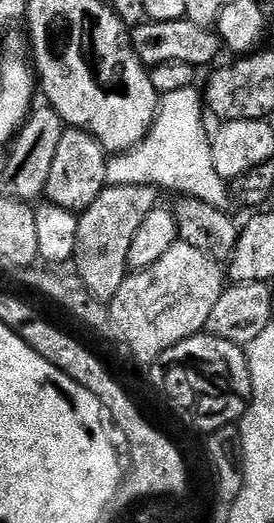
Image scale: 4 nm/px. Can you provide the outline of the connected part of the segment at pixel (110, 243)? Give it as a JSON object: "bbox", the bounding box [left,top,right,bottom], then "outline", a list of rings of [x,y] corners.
{"bbox":[75,185,158,304],"outline":[[[129,185],[107,186],[99,198],[78,217],[75,257],[80,283],[93,296],[108,304],[119,292],[129,275],[128,254],[138,228],[158,205],[158,189],[152,185],[131,187]]]}

